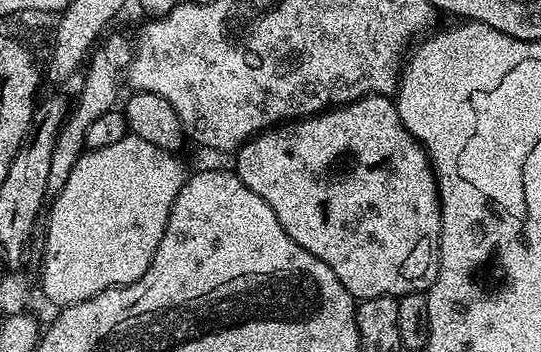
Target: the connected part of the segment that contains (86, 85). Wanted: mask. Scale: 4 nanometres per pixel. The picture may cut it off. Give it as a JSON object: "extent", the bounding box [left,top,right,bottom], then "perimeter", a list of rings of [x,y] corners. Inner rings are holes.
{"extent":[47,34,133,195],"perimeter":[[[111,34],[92,51],[83,70],[85,79],[81,82],[81,91],[77,94],[77,102],[75,98],[69,115],[55,136],[55,148],[51,148],[51,168],[47,175],[47,188],[50,195],[57,195],[63,188],[63,184],[67,184],[67,176],[71,176],[71,168],[75,168],[75,164],[85,153],[85,141],[87,132],[91,128],[91,120],[99,120],[99,116],[103,116],[103,112],[112,110],[118,105],[117,89],[120,88],[121,82],[123,86],[129,62],[133,58],[133,46],[130,39],[128,42],[123,35]]]}

